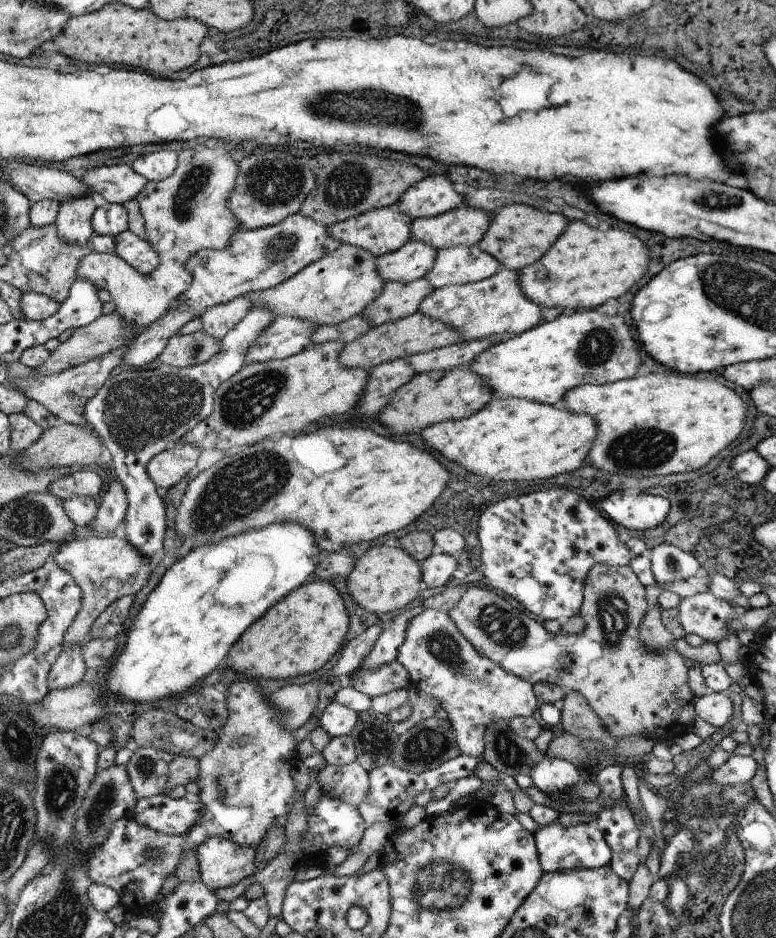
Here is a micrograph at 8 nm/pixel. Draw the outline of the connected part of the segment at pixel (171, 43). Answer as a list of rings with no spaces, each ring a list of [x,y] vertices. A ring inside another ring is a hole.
[[[112,3],[96,12],[70,17],[53,42],[60,54],[84,64],[148,68],[160,76],[170,76],[196,64],[200,45],[208,34],[208,27],[203,22],[190,17],[165,21],[150,8],[142,10]]]

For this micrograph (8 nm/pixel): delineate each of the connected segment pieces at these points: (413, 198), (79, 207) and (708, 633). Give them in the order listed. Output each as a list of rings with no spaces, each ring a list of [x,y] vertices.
[[[428,174],[407,188],[396,204],[397,210],[413,221],[450,212],[464,202],[463,196],[453,189],[450,179]]]
[[[91,194],[60,205],[55,224],[64,242],[83,247],[90,245],[90,236],[94,234],[92,218],[97,212]]]
[[[708,591],[684,597],[678,605],[678,622],[687,634],[698,634],[706,643],[716,646],[726,634],[732,633],[729,625],[733,619],[734,605]]]

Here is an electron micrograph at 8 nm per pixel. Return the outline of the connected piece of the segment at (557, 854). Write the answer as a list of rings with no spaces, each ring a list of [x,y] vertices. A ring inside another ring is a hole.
[[[557,821],[555,824],[538,826],[538,830],[534,830],[533,835],[543,873],[557,872],[558,870],[601,868],[609,865],[613,856],[612,850],[604,841],[602,832],[594,824],[586,823],[563,827]]]

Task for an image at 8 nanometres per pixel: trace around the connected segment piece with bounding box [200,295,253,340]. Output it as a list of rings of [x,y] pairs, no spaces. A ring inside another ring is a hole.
[[[249,295],[238,296],[238,299],[227,304],[216,304],[205,315],[200,316],[203,332],[223,340],[245,319],[246,312],[249,312],[252,306],[253,301]]]

